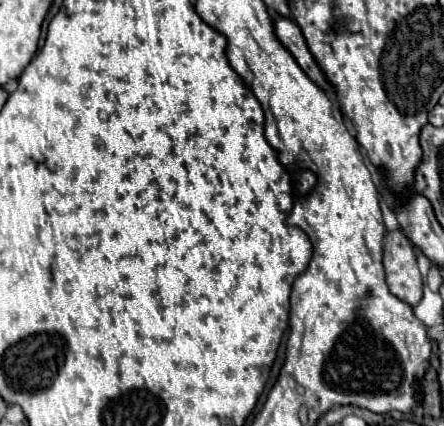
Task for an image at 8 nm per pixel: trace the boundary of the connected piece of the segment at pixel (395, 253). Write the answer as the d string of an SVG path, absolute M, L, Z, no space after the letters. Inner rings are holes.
M395 230L385 234L383 266L389 290L397 298L415 306L423 296L423 278L417 266L415 246L403 232Z

